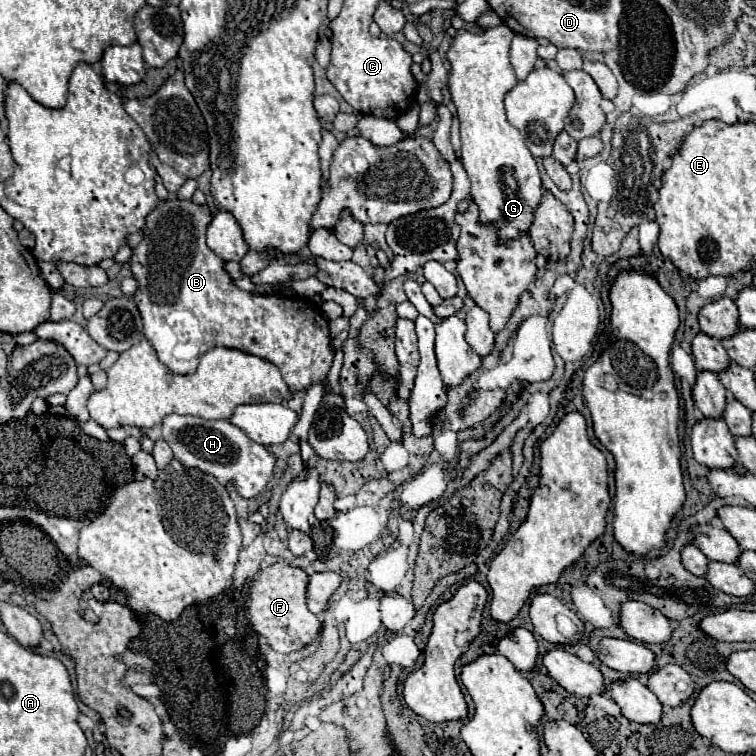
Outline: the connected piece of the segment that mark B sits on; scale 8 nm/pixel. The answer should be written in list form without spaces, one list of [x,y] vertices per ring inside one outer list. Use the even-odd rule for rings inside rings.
[[[166,200],[150,212],[144,226],[144,240],[134,248],[130,268],[138,280],[136,306],[144,320],[144,336],[158,354],[158,360],[174,374],[192,374],[198,356],[222,346],[254,354],[272,362],[290,392],[326,380],[332,366],[328,322],[318,306],[308,300],[252,296],[234,286],[224,272],[224,262],[206,246],[206,226],[212,212],[190,200]]]

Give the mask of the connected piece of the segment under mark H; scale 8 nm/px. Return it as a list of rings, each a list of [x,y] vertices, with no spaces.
[[[168,414],[162,422],[162,438],[186,468],[196,468],[202,474],[210,474],[222,486],[232,482],[238,494],[246,500],[258,498],[274,476],[276,456],[270,454],[266,446],[250,440],[244,430],[228,420],[204,420],[196,416]]]

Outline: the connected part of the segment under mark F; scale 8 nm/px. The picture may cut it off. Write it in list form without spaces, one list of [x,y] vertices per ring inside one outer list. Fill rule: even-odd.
[[[276,562],[260,570],[258,578],[252,582],[248,600],[250,622],[258,634],[266,636],[270,648],[276,652],[298,652],[304,646],[312,644],[320,632],[320,620],[306,606],[306,586],[308,574],[284,562]]]

